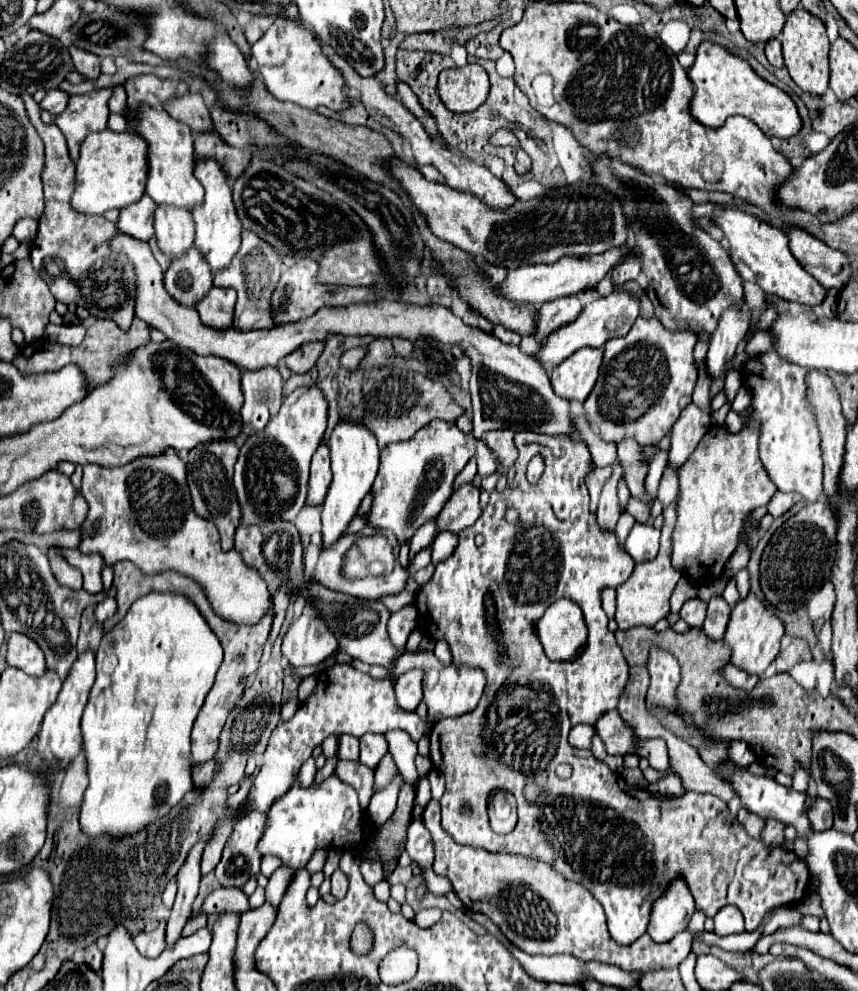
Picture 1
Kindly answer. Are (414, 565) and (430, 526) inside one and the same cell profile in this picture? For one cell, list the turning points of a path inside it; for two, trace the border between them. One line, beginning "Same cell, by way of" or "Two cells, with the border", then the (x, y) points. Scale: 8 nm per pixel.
Two cells, with the border (409, 561), (413, 559), (413, 555), (415, 555), (415, 553), (419, 553), (421, 549), (425, 549), (427, 545), (432, 544)

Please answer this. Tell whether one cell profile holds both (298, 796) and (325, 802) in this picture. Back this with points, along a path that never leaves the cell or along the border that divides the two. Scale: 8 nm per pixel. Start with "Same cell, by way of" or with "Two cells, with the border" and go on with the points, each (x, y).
Same cell, by way of (316, 799)

